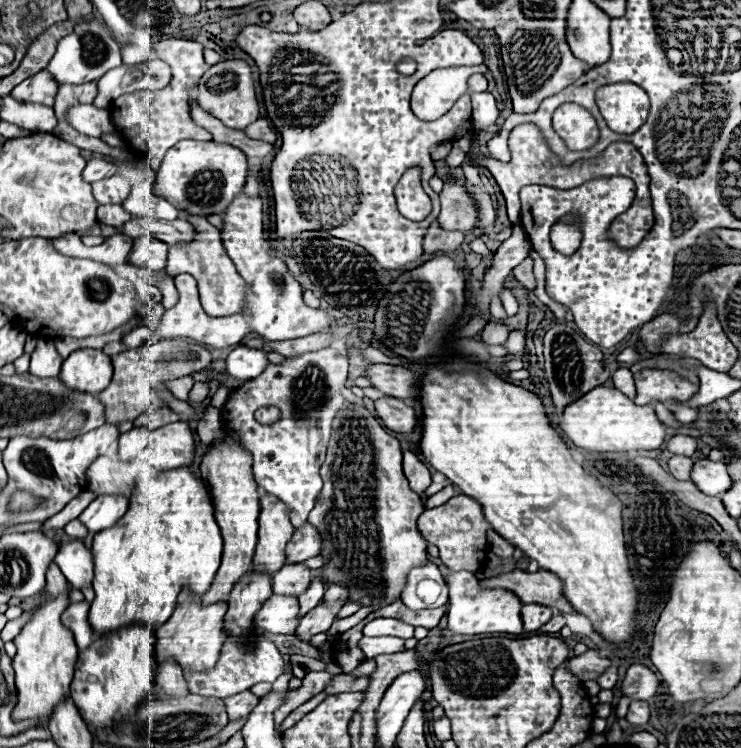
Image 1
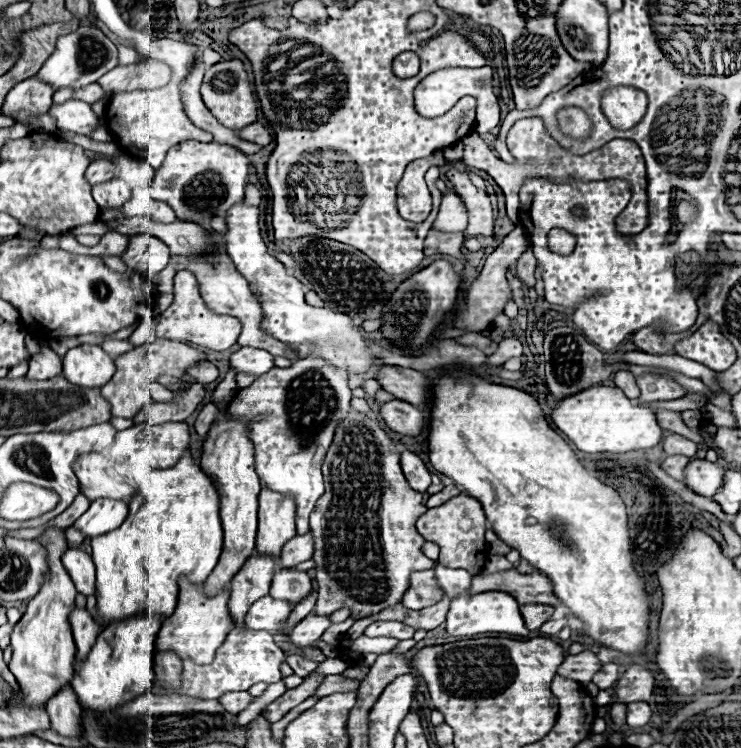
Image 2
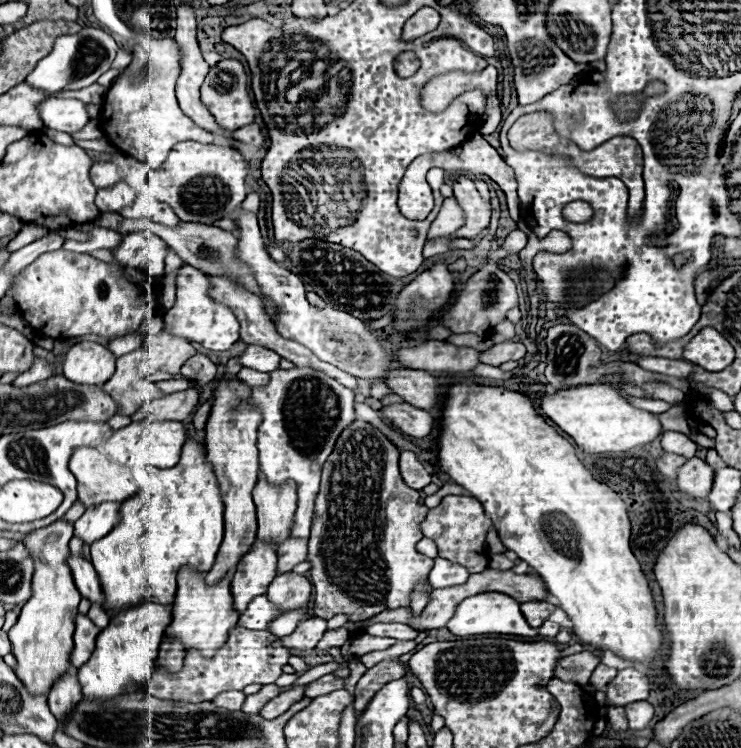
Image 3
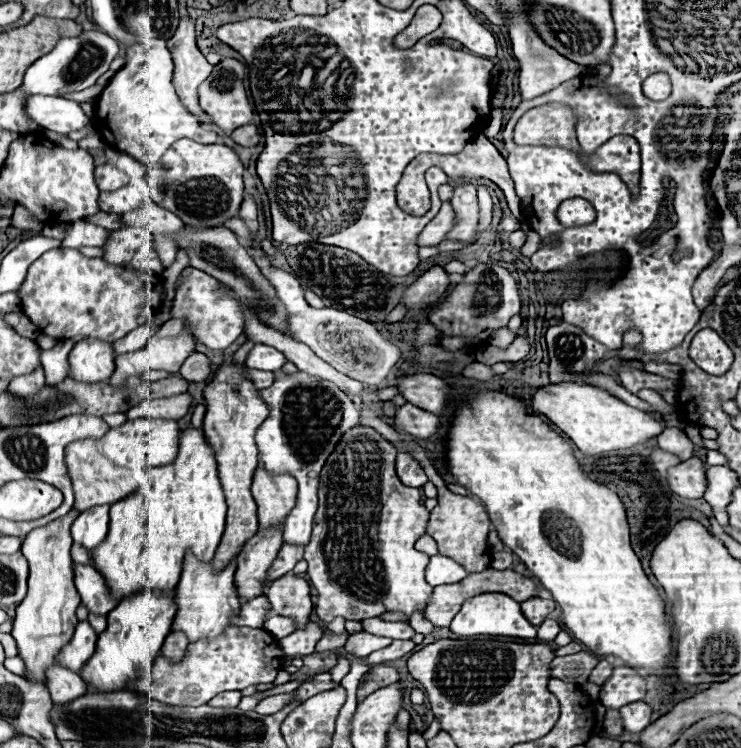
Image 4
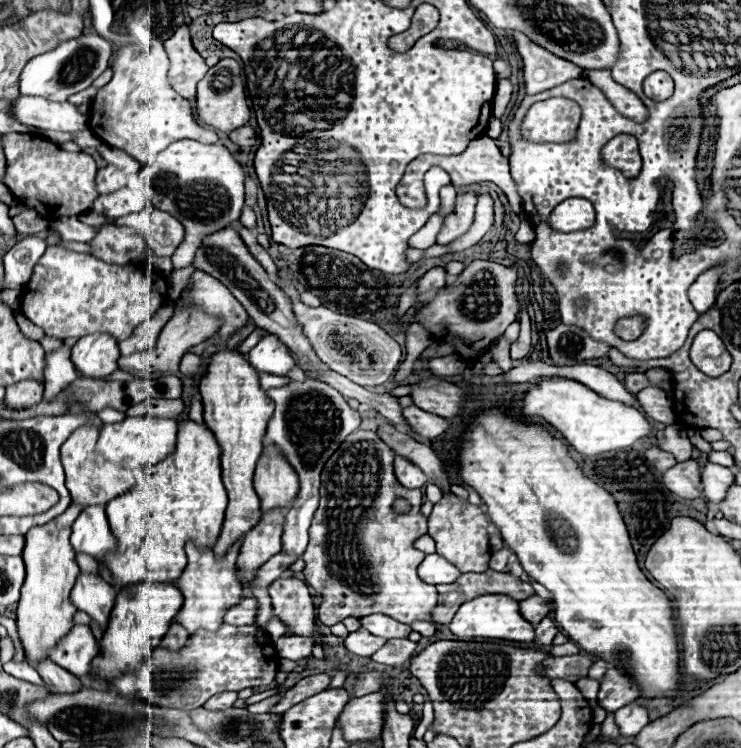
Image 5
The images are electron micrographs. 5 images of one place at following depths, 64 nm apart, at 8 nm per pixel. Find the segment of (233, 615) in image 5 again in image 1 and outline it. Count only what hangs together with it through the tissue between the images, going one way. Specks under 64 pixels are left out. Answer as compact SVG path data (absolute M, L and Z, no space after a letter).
M270 596L256 612L254 626L262 632L270 634L286 634L296 636L298 628L298 600L294 596Z

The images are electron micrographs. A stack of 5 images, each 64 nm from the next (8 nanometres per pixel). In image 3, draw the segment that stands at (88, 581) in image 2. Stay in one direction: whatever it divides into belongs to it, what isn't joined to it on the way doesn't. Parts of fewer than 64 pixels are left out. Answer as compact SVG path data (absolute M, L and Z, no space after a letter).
M70 554L66 564L72 570L72 576L74 576L74 582L76 582L76 588L80 590L80 594L84 598L88 598L90 602L102 604L104 602L104 594L102 594L102 588L100 588L100 582L98 582L98 574L96 574L92 562L82 558L82 556L72 556Z

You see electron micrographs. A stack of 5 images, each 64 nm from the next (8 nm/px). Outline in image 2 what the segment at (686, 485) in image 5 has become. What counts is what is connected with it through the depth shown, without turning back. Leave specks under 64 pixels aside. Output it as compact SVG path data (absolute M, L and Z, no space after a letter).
M692 460L686 466L684 482L702 496L714 496L724 486L724 468L708 460Z

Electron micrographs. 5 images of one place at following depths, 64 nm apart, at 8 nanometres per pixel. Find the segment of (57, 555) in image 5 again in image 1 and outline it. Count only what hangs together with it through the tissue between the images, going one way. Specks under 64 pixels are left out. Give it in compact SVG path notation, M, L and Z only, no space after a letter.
M50 564L46 572L46 588L42 594L44 600L38 604L38 610L34 612L32 620L14 638L14 644L18 648L12 664L16 672L16 692L18 692L18 702L16 708L12 710L14 720L38 720L38 726L46 726L52 716L52 708L60 704L60 700L68 698L78 658L74 636L60 622L62 612L70 604L68 592L70 588L64 574L58 570L56 564Z

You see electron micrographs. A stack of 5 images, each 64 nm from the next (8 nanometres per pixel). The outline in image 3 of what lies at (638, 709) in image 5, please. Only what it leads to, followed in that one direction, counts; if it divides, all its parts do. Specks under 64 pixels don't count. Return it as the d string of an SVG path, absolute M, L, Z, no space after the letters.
M640 702L640 704L626 704L626 716L628 716L628 724L632 730L642 730L646 728L646 724L652 720L654 708L648 702Z

